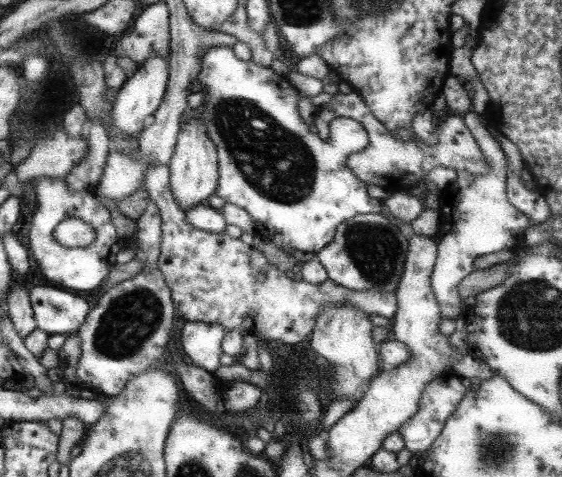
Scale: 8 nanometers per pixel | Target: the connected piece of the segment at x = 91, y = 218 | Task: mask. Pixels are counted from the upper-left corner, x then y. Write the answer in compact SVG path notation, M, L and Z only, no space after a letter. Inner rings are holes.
M42 176L34 178L34 193L36 193L36 210L28 229L28 247L32 259L39 265L40 271L46 279L52 279L56 287L74 289L74 291L92 291L97 289L106 279L106 275L115 265L114 258L118 249L124 244L111 225L110 214L90 192L84 190L70 190L64 182L64 177L57 178ZM67 218L78 218L94 228L94 241L86 247L66 247L54 239L54 227Z

